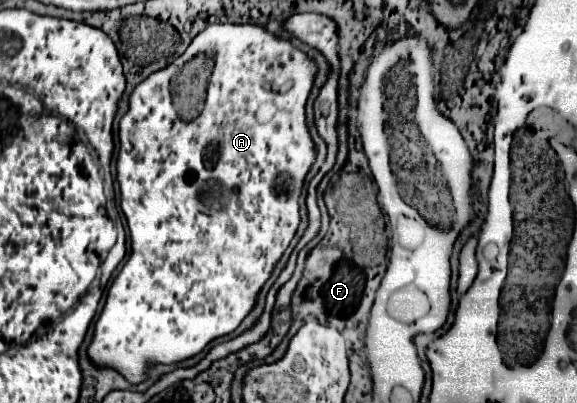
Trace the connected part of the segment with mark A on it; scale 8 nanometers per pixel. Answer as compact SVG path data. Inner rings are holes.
M210 24L206 30L202 30L200 34L196 34L196 36L192 38L192 42L190 42L190 46L186 48L184 54L180 54L180 56L178 56L172 64L168 64L166 68L162 68L162 70L150 74L148 78L144 78L144 80L132 90L132 94L130 94L130 98L128 98L128 112L120 118L120 124L118 124L120 150L118 150L118 160L116 160L116 172L118 172L116 178L118 178L118 184L120 184L120 208L122 208L122 212L124 212L124 216L126 216L126 222L128 222L128 228L130 228L132 254L130 254L128 262L124 264L124 268L120 270L120 274L118 274L118 276L114 278L114 282L110 284L108 296L106 296L106 304L104 304L104 310L102 310L102 314L98 316L96 324L94 324L94 336L92 336L92 342L90 342L90 346L88 346L88 358L90 358L90 362L92 362L94 366L98 366L98 368L112 368L112 370L116 370L118 374L122 374L130 384L140 384L140 382L144 382L144 380L148 378L148 372L150 372L152 366L156 366L156 364L178 364L178 362L182 362L182 360L188 360L188 358L200 354L212 340L232 334L232 332L240 326L240 322L250 314L250 310L256 306L256 296L258 296L258 292L262 290L262 286L266 284L266 280L272 276L274 266L278 264L278 260L282 258L282 254L286 252L286 248L290 246L290 242L292 242L292 238L294 238L294 234L296 234L296 230L298 230L298 224L300 224L300 196L302 196L302 184L304 184L304 178L306 178L306 174L310 172L312 164L316 162L316 144L314 144L314 140L312 140L312 136L310 136L310 130L308 130L308 126L306 126L306 100L308 100L308 96L310 96L312 82L314 82L316 74L318 74L318 64L314 62L314 58L310 58L310 56L308 56L306 52L302 52L300 48L292 46L290 40L274 36L274 34L268 32L264 26L256 26L256 24ZM206 46L216 46L214 70L212 70L214 54L212 54L210 50L204 52ZM172 102L174 102L174 106L178 108L178 112L180 112L180 116L182 116L184 120L196 118L200 112L202 112L202 114L200 114L196 120L192 120L192 122L184 122L184 120L176 114Z

